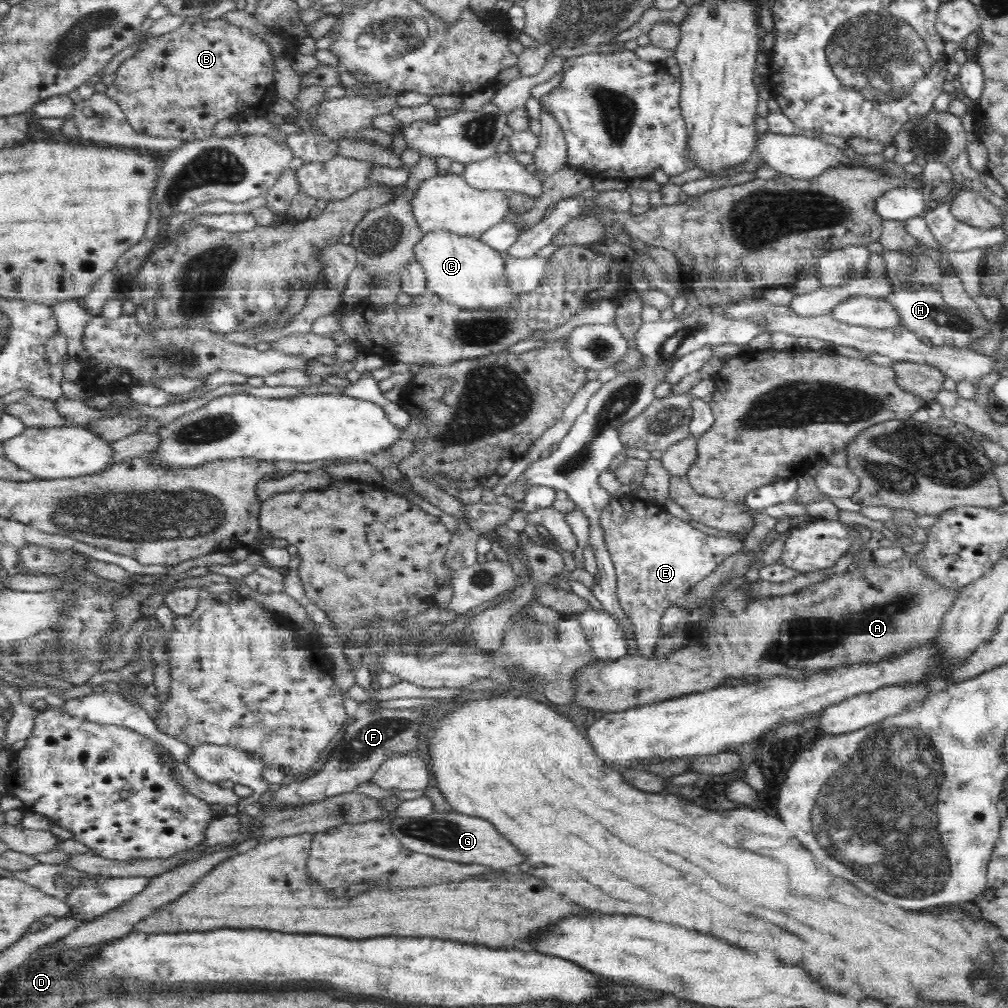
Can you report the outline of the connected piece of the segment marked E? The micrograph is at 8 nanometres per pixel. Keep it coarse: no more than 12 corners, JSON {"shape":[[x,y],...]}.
{"shape":[[613,497],[599,520],[633,626],[654,656],[662,614],[742,541],[651,500]]}

